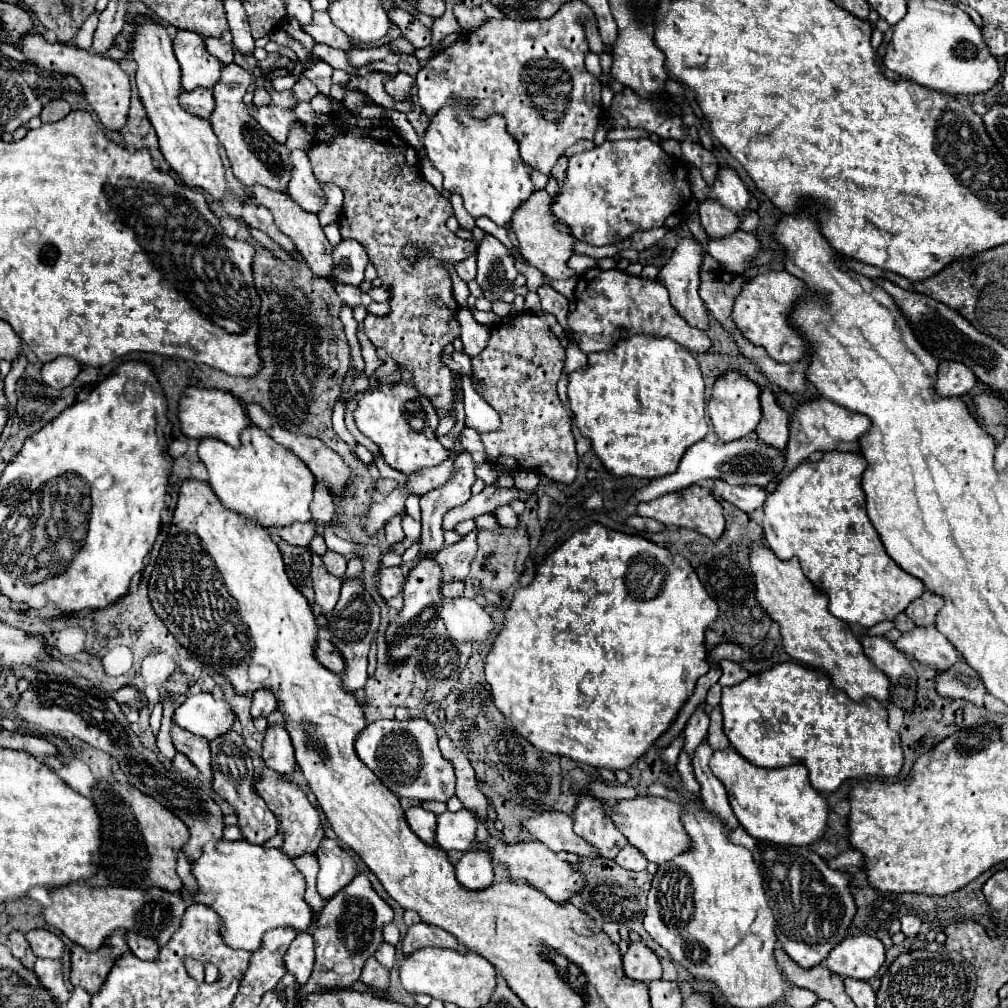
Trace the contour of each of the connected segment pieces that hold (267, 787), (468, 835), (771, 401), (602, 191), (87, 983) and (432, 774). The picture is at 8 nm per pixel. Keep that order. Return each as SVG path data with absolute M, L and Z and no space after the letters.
M263 766L257 782L255 782L255 792L267 802L269 810L277 818L277 832L283 834L283 844L281 850L287 854L287 858L299 858L305 854L315 854L321 840L325 838L323 826L321 826L321 816L317 808L307 800L303 790L287 776L279 776L277 772L271 772L271 768Z
M471 810L443 812L441 816L437 816L435 842L445 852L449 850L467 852L473 848L475 828L477 828L477 820Z
M761 386L761 422L757 426L757 438L773 448L783 450L789 438L789 414L777 404L773 392Z
M649 138L617 140L617 142L605 140L601 146L581 154L573 154L569 158L567 178L551 210L563 224L571 228L577 240L587 242L591 246L605 246L605 244L619 244L619 238L625 240L637 230L651 230L663 226L667 216L681 212L689 204L689 200L691 200L691 182L685 164L665 154L659 144L655 144Z
M113 932L107 938L107 944L103 944L103 948L89 952L83 946L73 944L71 946L71 974L69 974L69 982L73 986L81 986L85 988L89 994L95 994L103 980L107 978L107 972L111 970L111 966L115 964L115 960L119 958L119 954L127 952L127 942L125 942L125 932Z
M421 718L413 720L377 720L367 724L355 740L355 752L361 762L397 796L413 800L447 802L455 796L453 766L443 758L437 746L435 728Z

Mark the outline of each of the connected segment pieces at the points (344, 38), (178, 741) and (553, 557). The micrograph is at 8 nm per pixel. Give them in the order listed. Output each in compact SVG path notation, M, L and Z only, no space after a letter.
M315 12L311 24L303 24L301 30L305 34L309 34L315 42L327 44L331 48L341 48L341 50L351 50L351 42L349 36L343 34L339 28L335 28L335 24L331 22L327 12Z
M177 724L171 726L171 742L177 752L183 752L197 768L199 772L211 780L211 752L209 752L209 742L179 728Z
M595 524L585 532L573 534L559 550L549 554L537 566L537 574L529 586L515 590L513 600L505 610L503 628L497 632L493 646L485 656L485 680L491 686L491 698L499 712L505 716L505 720L537 750L555 756L567 756L593 768L629 768L671 726L687 698L693 694L697 678L707 674L710 669L708 654L705 652L705 630L717 618L717 612L719 610L715 600L711 600L711 596L699 582L695 570L683 556L667 554L665 548L645 540L643 536L629 536Z

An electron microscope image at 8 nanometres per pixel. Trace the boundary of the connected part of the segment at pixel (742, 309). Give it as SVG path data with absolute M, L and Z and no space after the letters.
M763 272L743 284L733 306L733 322L737 330L755 346L763 346L767 354L777 362L801 362L807 360L807 342L789 324L791 306L803 296L805 286L795 276L781 272Z

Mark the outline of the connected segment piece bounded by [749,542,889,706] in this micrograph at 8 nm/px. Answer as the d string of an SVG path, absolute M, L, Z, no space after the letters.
M753 542L749 546L751 570L755 576L755 598L759 606L779 624L783 650L793 658L813 668L823 668L833 680L835 688L845 690L849 698L863 700L867 696L877 698L883 706L889 706L889 678L883 676L875 664L863 654L863 646L851 628L831 616L827 610L827 596L817 592L809 580L805 580L797 560L779 560L765 544Z

